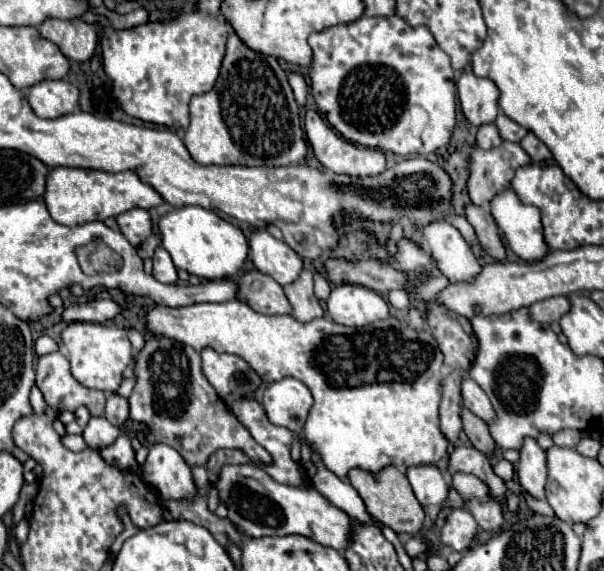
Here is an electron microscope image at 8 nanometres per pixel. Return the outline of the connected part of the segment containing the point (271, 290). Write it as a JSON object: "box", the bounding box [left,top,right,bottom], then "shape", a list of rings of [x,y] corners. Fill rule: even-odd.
{"box":[236,268,292,314],"shape":[[[256,268],[238,278],[236,298],[250,304],[250,308],[260,314],[290,314],[292,310],[282,286],[276,280],[272,280],[272,276],[262,274]],[[254,280],[262,280],[262,290],[252,290]]]}

